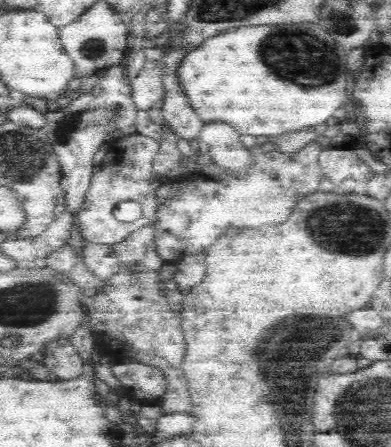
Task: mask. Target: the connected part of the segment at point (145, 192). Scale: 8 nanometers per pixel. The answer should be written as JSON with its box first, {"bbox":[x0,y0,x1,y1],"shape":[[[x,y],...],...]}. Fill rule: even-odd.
{"bbox":[77,132,163,245],"shape":[[[132,132],[120,136],[119,140],[107,143],[108,150],[104,160],[99,164],[90,178],[88,192],[77,216],[77,226],[83,242],[113,245],[127,239],[139,228],[153,227],[160,216],[160,199],[163,197],[158,190],[159,183],[150,184],[152,177],[158,180],[153,172],[153,160],[159,149],[159,142],[154,138]]]}

